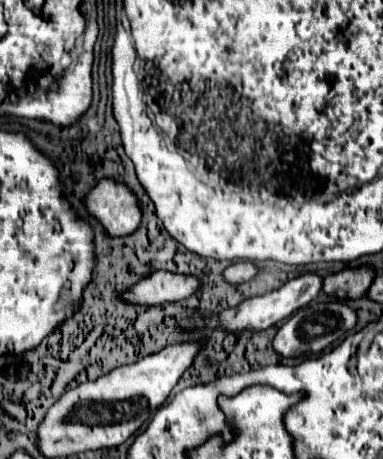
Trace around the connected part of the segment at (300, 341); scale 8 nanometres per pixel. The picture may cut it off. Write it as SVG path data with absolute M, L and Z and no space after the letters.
M321 295L313 299L309 305L301 307L297 313L293 313L287 323L283 323L273 339L273 347L283 357L299 357L307 353L321 353L329 345L333 345L337 339L345 337L351 329L357 325L357 311L351 309L343 299L331 299L327 295Z

